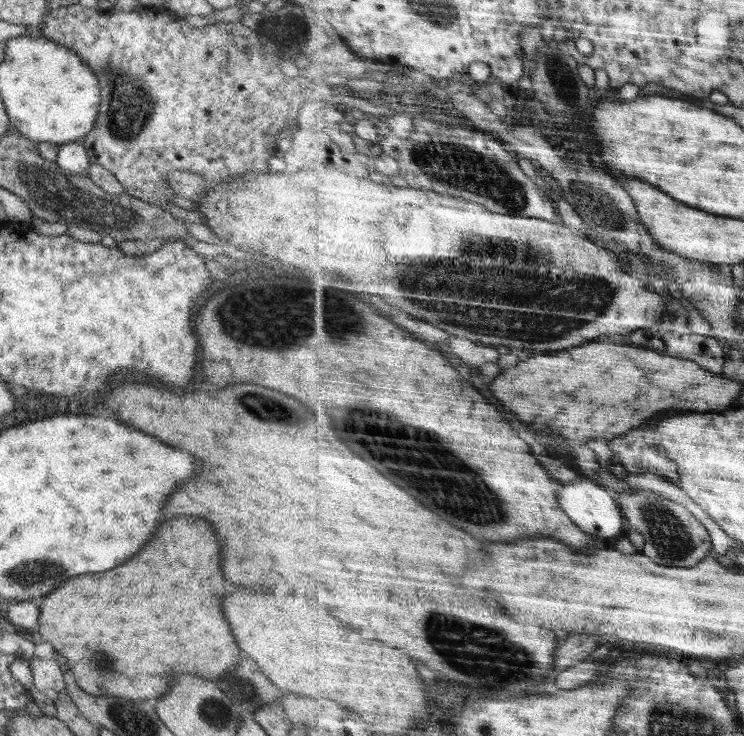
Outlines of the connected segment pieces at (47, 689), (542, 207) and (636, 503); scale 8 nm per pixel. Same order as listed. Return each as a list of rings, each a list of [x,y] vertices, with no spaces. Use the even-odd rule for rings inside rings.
[[[44,658],[29,659],[29,665],[33,676],[33,685],[38,692],[42,692],[48,698],[57,699],[58,693],[66,692],[65,680],[62,669],[55,660],[44,660]]]
[[[414,116],[414,120],[416,120],[416,124],[414,124],[416,132],[413,131],[408,139],[400,137],[394,131],[391,131],[388,136],[380,138],[380,144],[383,146],[384,152],[400,162],[400,176],[404,179],[408,178],[410,187],[430,188],[430,190],[436,190],[440,194],[465,198],[487,206],[490,210],[500,214],[546,218],[552,222],[560,220],[556,203],[549,200],[544,190],[539,188],[538,184],[526,175],[526,172],[518,164],[518,154],[511,147],[504,146],[502,140],[498,140],[481,130],[478,132],[478,129],[464,130],[464,128],[456,128],[456,126],[426,120],[423,116]]]
[[[636,489],[633,493],[616,494],[626,513],[627,522],[632,530],[640,531],[647,540],[644,552],[654,560],[664,566],[694,567],[714,554],[714,544],[708,528],[702,524],[688,508],[682,506],[666,496],[645,493],[642,489]]]

